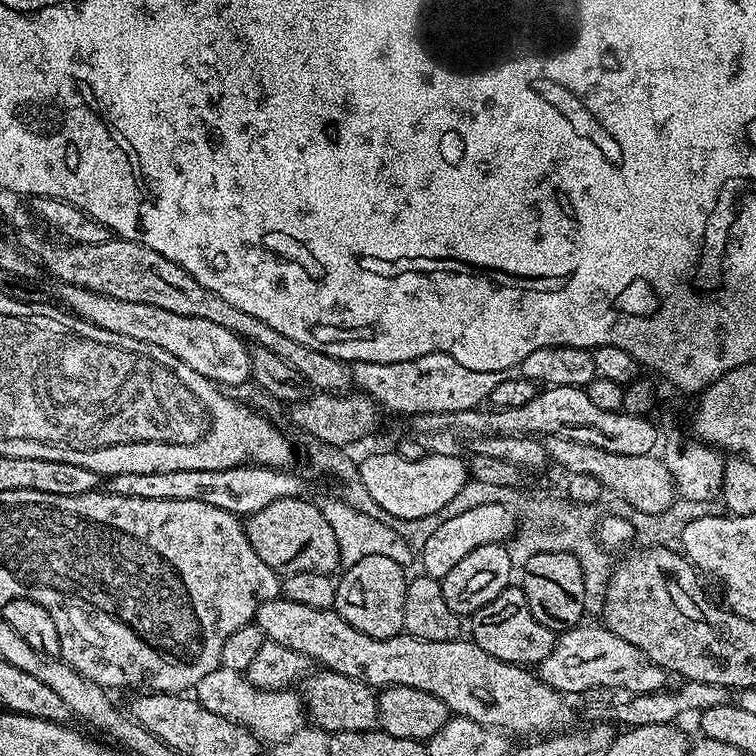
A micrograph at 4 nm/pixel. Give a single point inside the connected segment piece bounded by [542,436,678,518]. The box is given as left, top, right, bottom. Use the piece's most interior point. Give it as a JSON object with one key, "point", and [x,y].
{"point":[644,482]}

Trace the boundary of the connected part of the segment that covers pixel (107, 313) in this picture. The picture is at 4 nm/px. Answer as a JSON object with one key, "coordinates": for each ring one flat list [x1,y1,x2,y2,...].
{"coordinates":[[73,284,67,285,63,291,63,303,71,315,79,316,102,330,110,330,110,334,122,334,126,338,135,338,137,342,158,346,158,350,174,354,174,358,186,362,190,370,198,370,198,374,217,386,249,383,252,375,249,345,215,322,206,322,206,318,186,318,186,314,173,314,158,306,146,306,146,302,122,302,122,298,106,298,106,294]]}

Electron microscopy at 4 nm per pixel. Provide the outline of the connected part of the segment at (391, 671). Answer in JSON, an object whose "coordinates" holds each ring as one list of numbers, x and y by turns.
{"coordinates":[[283,598,268,600,260,605,254,623,264,631,267,639,282,642,282,646,290,646,290,650,298,650,298,654,306,654,309,661,316,663,317,660,327,671,346,674,346,678,360,680,373,690,390,686,414,686,414,690,426,690,434,694,434,698,442,698,449,713,465,716,474,722,485,724,488,728,503,730,513,737,532,738,537,734,556,734,573,727,572,708,564,701,567,700,565,693,546,686,546,682,542,682,539,675,527,667,504,664,498,658,486,654,486,650,482,650,468,638,450,642,426,642,407,634,385,640,370,638,370,634,354,630,350,622,343,620,331,608,314,610,310,606,301,606,298,602]]}

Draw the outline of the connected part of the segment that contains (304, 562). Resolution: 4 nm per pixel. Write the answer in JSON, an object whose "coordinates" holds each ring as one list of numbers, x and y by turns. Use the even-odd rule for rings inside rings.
{"coordinates":[[303,495,278,498,278,502,262,506,262,510,243,521,244,533,250,538,250,546,254,546,254,554,281,577,303,572,332,574,341,567,338,541,319,503,311,504,304,499]]}

